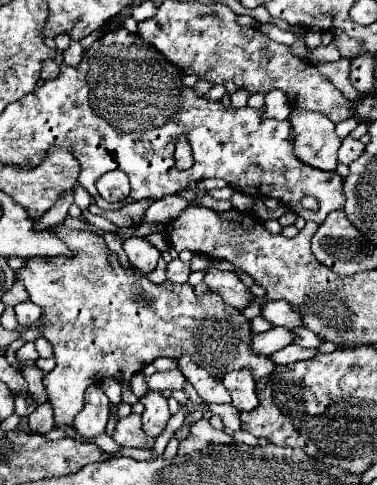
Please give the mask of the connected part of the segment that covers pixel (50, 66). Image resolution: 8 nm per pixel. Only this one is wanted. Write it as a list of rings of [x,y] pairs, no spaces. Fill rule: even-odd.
[[[48,59],[48,61],[44,61],[44,63],[42,63],[42,73],[40,73],[42,81],[56,79],[56,77],[58,77],[58,73],[60,73],[60,67],[58,67],[58,63],[56,63],[56,61]]]

